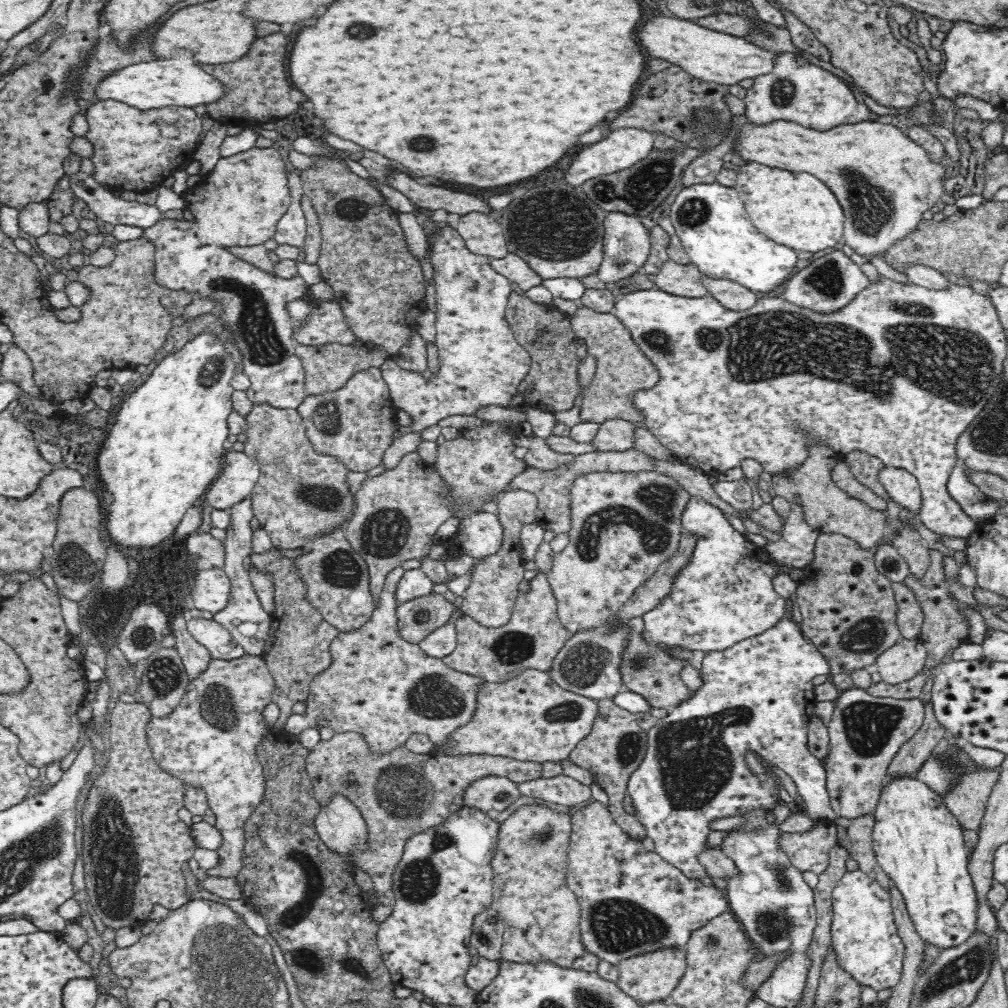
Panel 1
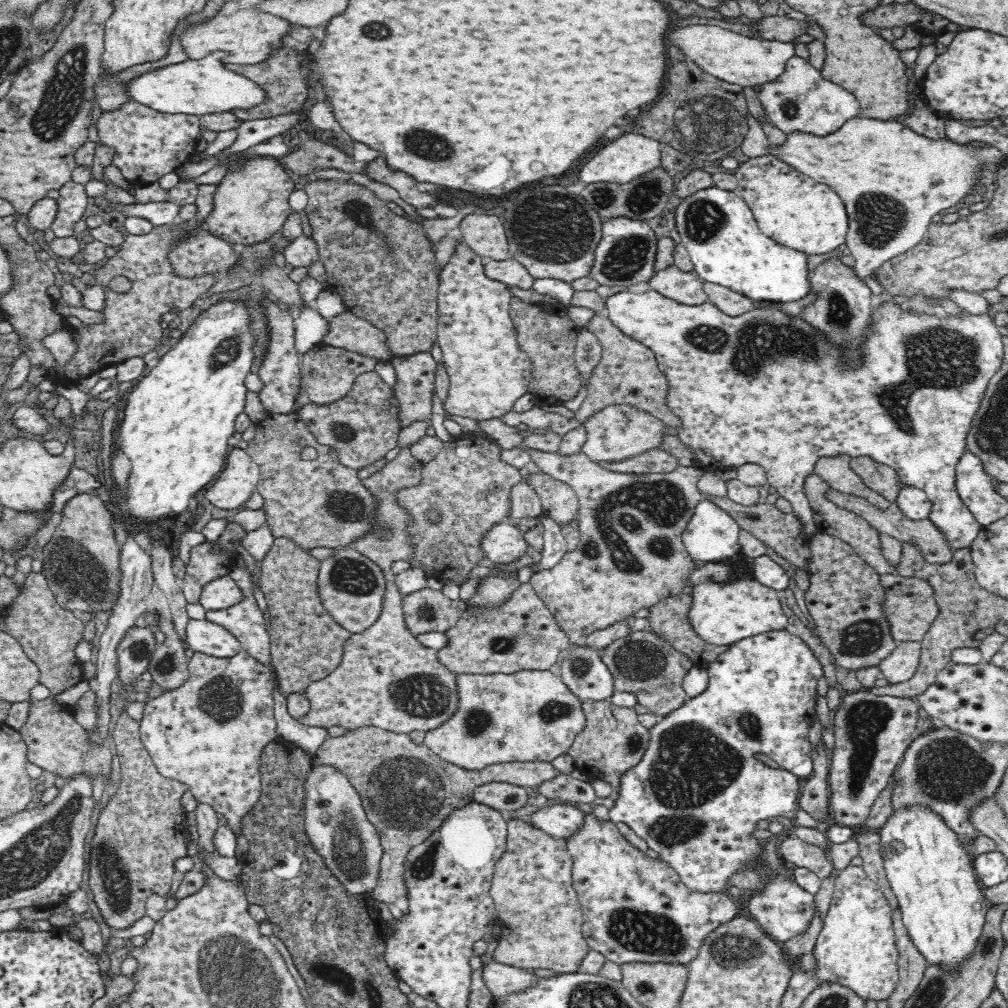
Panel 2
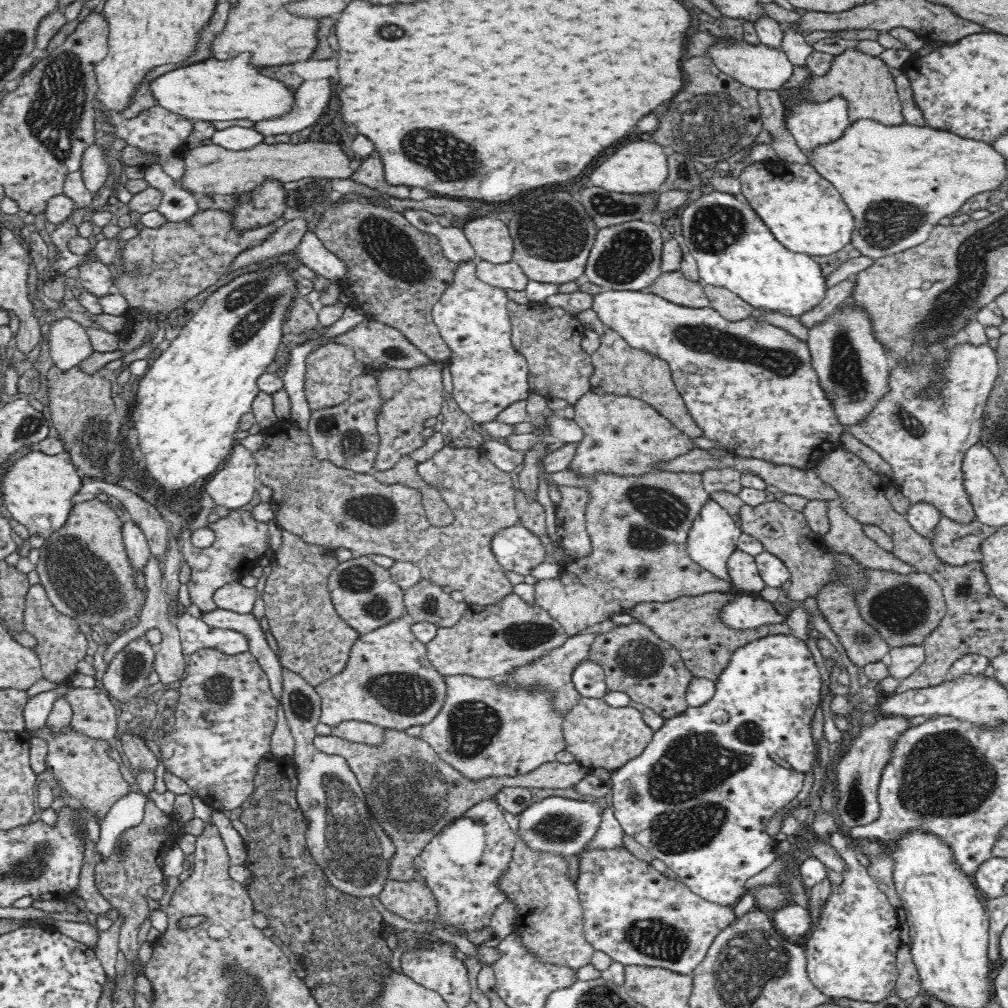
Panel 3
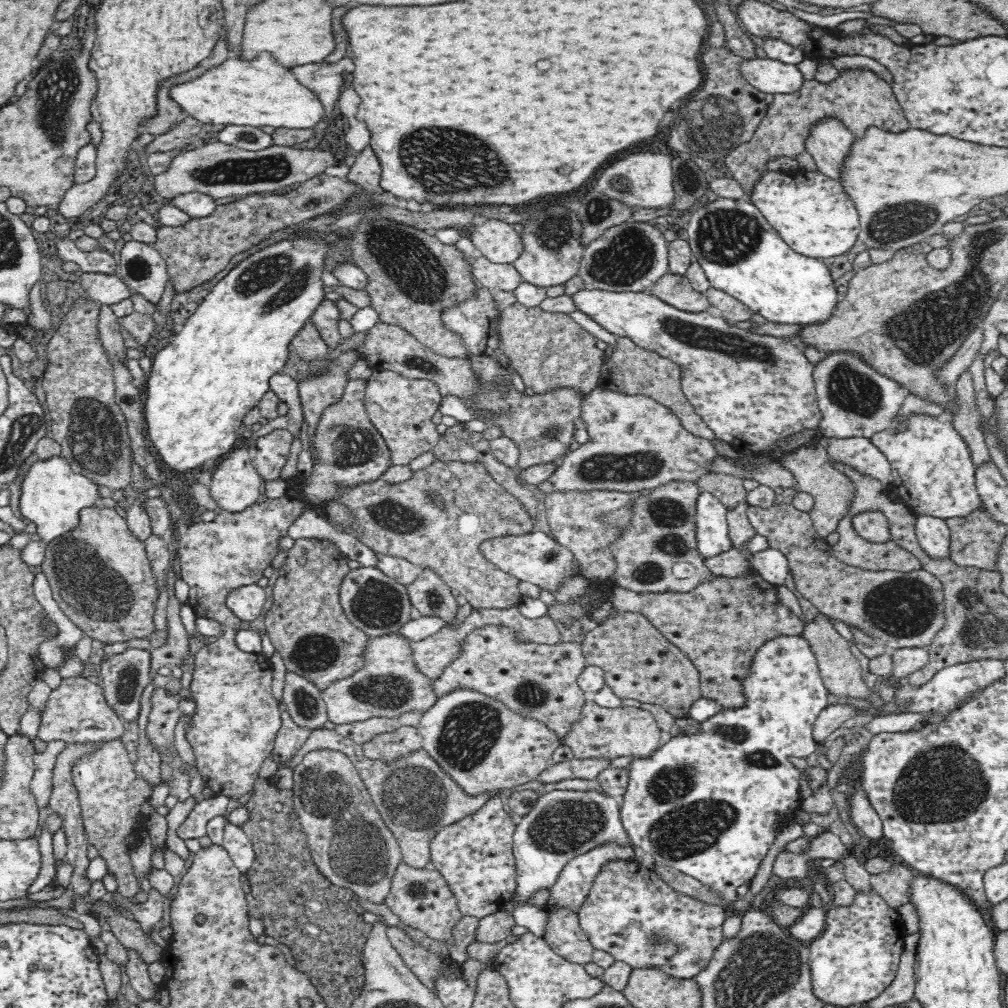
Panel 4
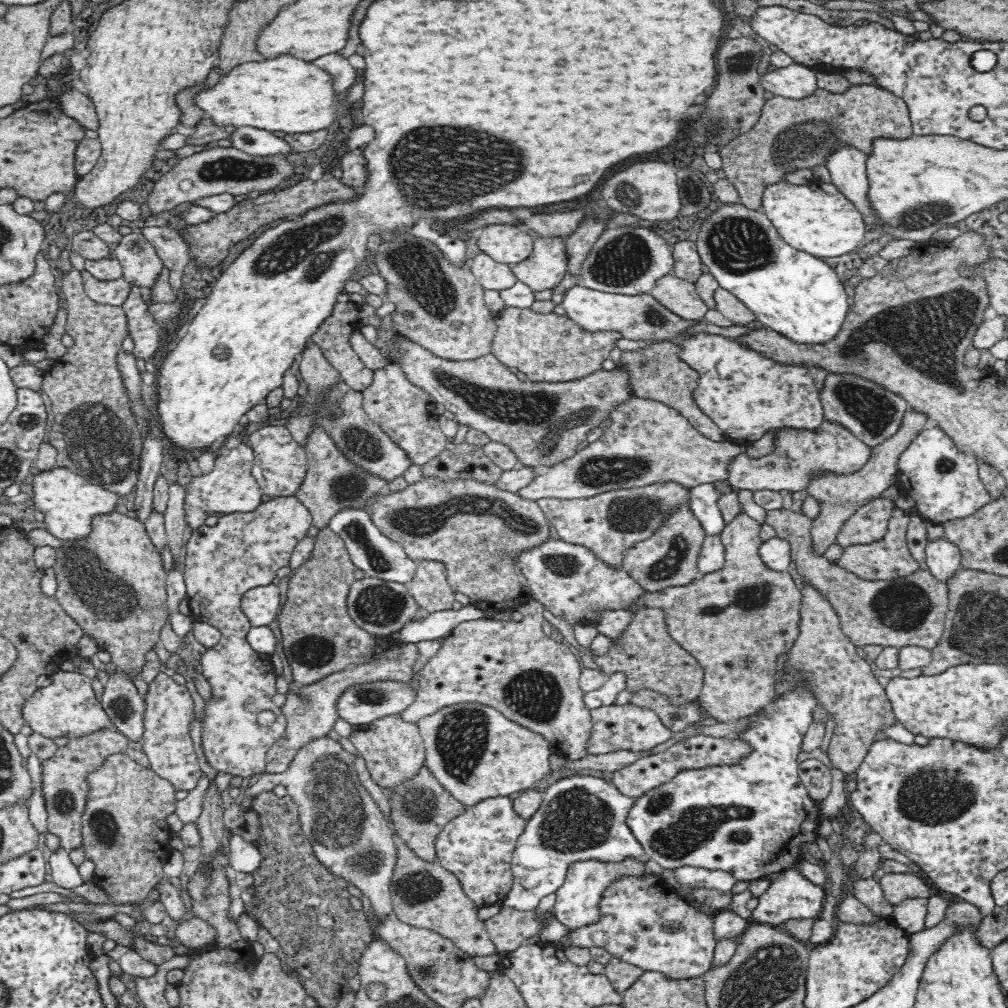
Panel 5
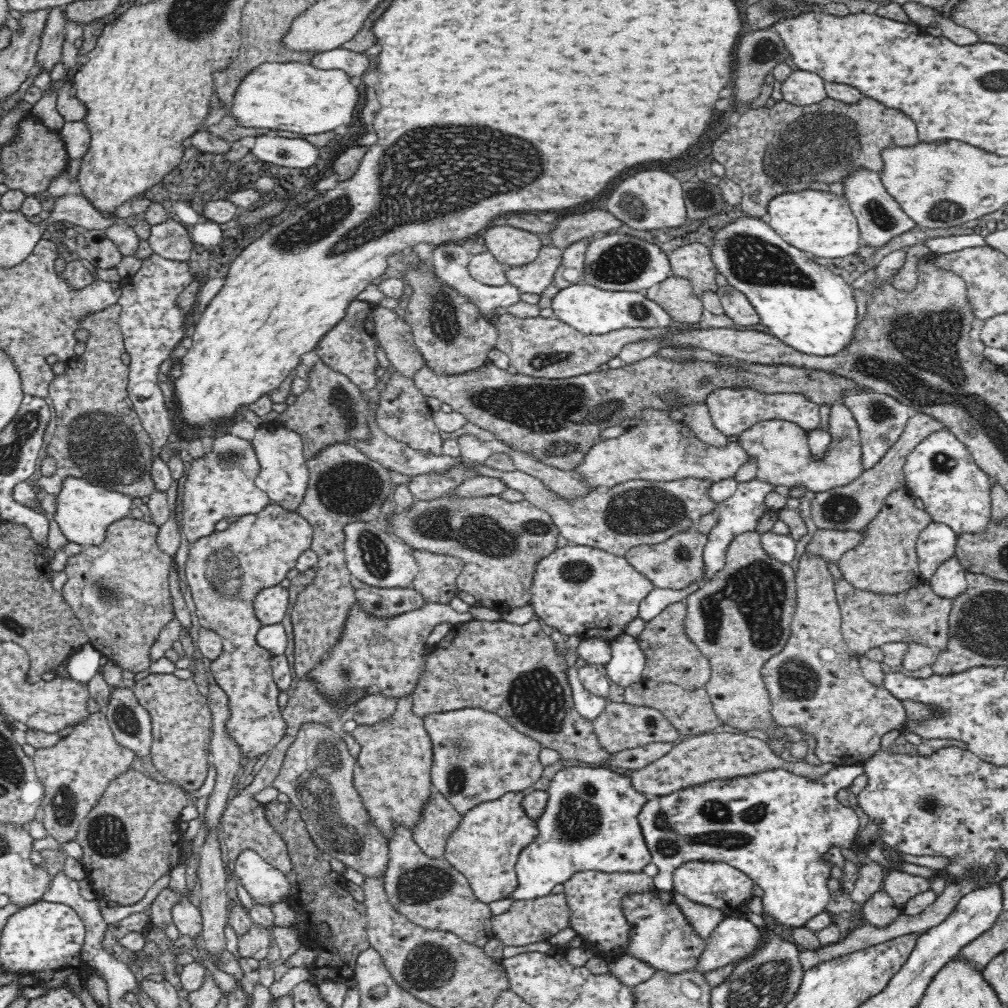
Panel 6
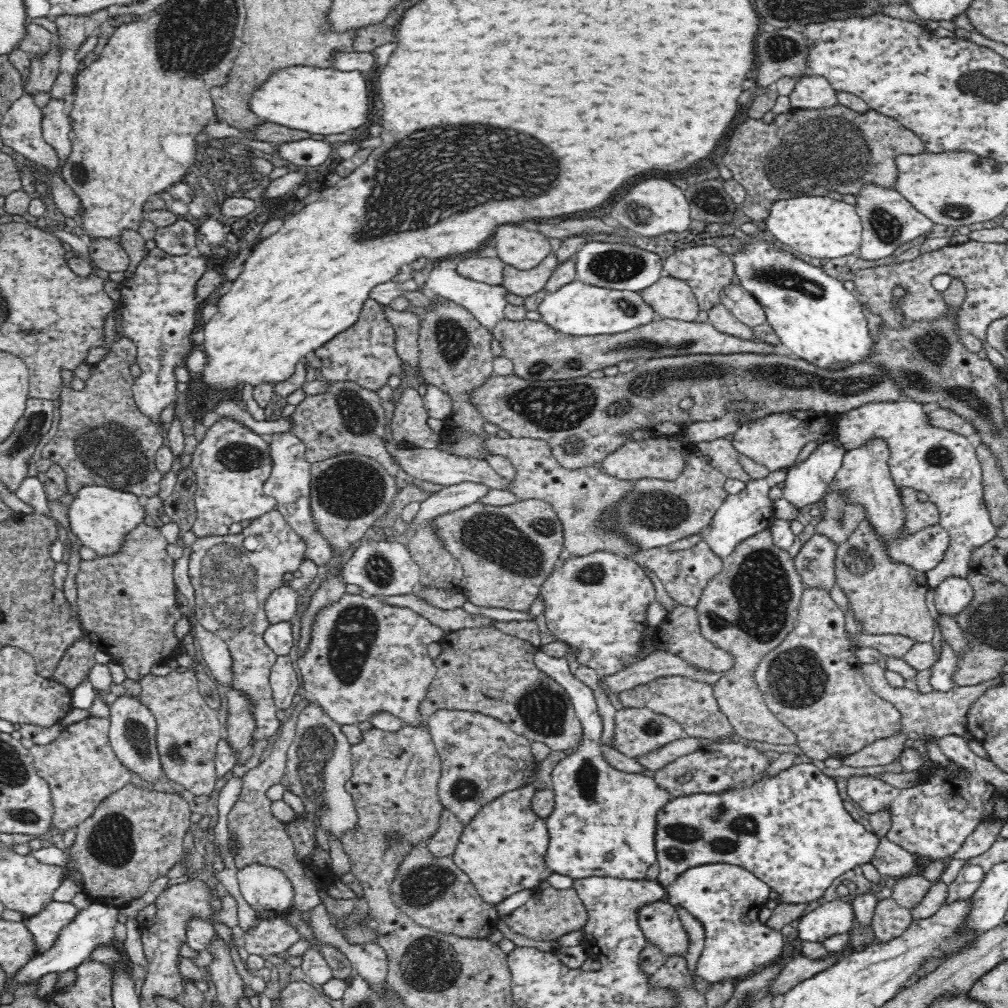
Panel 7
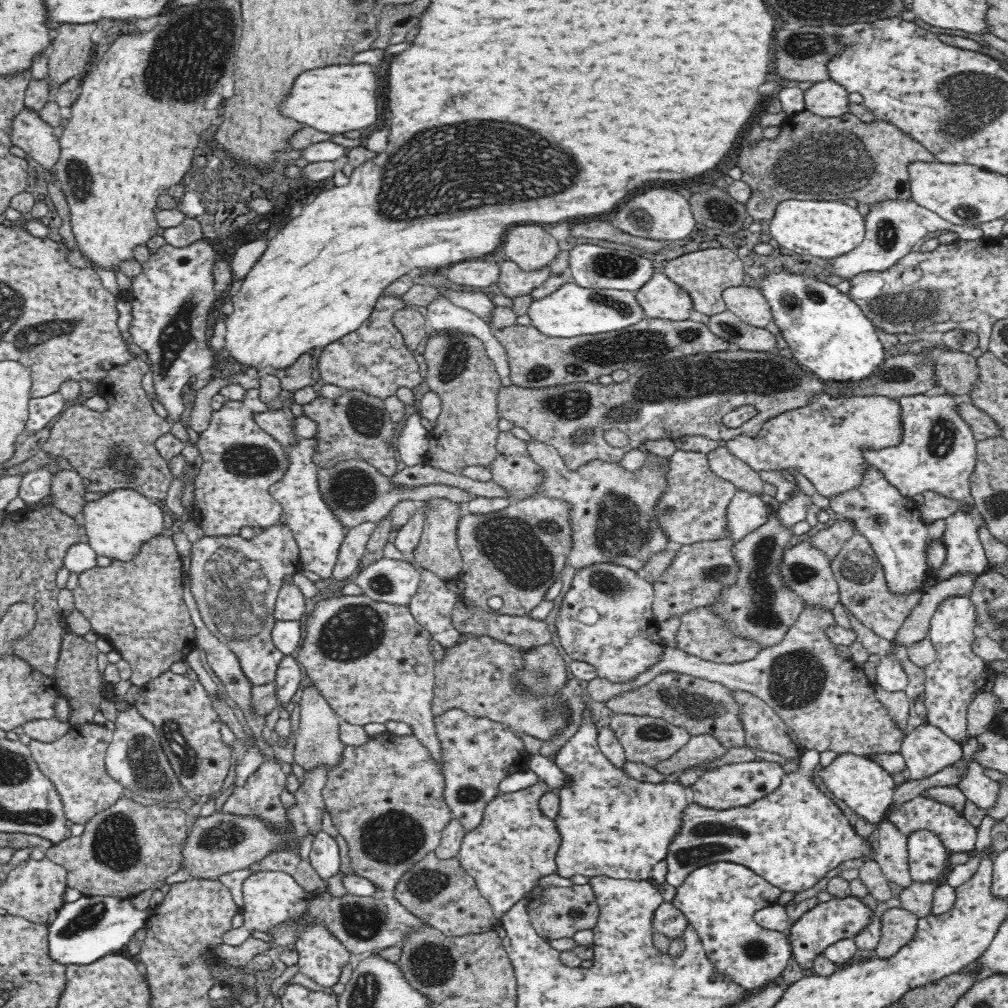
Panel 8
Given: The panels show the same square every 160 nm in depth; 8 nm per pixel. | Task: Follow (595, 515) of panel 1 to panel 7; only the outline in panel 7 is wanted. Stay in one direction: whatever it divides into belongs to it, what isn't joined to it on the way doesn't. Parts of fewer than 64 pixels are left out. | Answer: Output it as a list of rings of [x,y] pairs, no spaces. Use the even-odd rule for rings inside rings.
[[[704,540],[698,541],[692,548],[684,548],[678,552],[672,552],[664,547],[644,549],[631,558],[636,560],[640,566],[650,567],[658,574],[664,583],[665,591],[676,604],[692,608],[700,602],[700,596],[702,596],[704,588],[708,586],[708,582],[724,570],[724,558],[716,555]]]

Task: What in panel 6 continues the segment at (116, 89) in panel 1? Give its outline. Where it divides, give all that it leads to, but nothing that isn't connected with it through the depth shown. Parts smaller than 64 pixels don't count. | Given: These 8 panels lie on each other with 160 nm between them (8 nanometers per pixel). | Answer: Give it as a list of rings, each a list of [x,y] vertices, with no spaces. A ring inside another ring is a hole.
[[[288,62],[288,64],[262,64],[260,68],[256,68],[256,72],[252,72],[252,76],[248,76],[248,80],[244,80],[244,84],[240,84],[240,92],[236,92],[236,104],[232,104],[232,112],[226,112],[226,114],[232,114],[238,122],[238,126],[246,128],[267,128],[273,133],[278,130],[288,130],[290,132],[296,132],[296,134],[322,134],[322,132],[328,132],[328,130],[337,130],[338,126],[350,126],[352,120],[354,120],[354,112],[356,112],[356,106],[358,106],[358,90],[350,84],[350,78],[342,72],[342,70],[318,70],[310,64],[302,64],[302,62]]]

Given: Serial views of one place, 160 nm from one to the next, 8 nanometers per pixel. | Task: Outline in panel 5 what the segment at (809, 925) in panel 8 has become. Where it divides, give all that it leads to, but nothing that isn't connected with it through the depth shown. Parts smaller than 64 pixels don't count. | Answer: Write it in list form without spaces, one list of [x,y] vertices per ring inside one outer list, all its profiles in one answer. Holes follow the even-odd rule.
[[[784,654],[782,660],[780,660],[780,666],[778,666],[778,672],[776,674],[776,686],[778,687],[779,694],[759,713],[755,715],[748,716],[746,718],[746,728],[736,732],[734,739],[740,739],[744,741],[748,747],[750,747],[750,752],[746,756],[742,756],[736,764],[722,764],[722,766],[704,766],[704,768],[684,768],[680,770],[672,780],[668,782],[662,782],[654,788],[650,788],[648,792],[644,792],[642,796],[634,799],[634,804],[630,810],[628,810],[627,824],[631,828],[632,834],[636,837],[636,840],[642,845],[644,852],[648,855],[649,860],[654,860],[657,862],[662,869],[676,869],[676,868],[686,868],[688,865],[692,865],[693,868],[704,868],[705,870],[723,870],[723,872],[731,873],[731,876],[740,881],[750,881],[754,882],[757,879],[768,879],[771,884],[766,892],[759,896],[759,904],[756,909],[751,912],[752,919],[760,923],[768,923],[770,925],[775,925],[782,927],[784,920],[790,920],[790,918],[818,918],[818,914],[822,913],[822,904],[825,903],[824,891],[818,886],[814,886],[812,882],[809,882],[804,876],[798,874],[796,870],[786,870],[790,864],[794,864],[796,856],[808,848],[806,852],[816,852],[818,846],[816,846],[816,824],[818,824],[818,816],[820,816],[820,809],[818,809],[818,804],[815,800],[808,795],[806,786],[801,783],[801,778],[799,777],[799,764],[796,762],[798,754],[802,752],[802,741],[806,731],[809,726],[815,721],[814,720],[814,710],[818,704],[817,698],[815,698],[815,692],[813,688],[807,684],[806,675],[792,667],[789,662],[789,656]]]

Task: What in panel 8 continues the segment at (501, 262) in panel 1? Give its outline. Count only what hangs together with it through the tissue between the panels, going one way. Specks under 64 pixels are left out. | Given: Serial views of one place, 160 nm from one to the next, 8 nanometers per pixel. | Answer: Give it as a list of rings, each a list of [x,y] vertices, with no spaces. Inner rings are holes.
[[[486,258],[471,259],[452,265],[446,270],[446,276],[450,282],[464,288],[488,288],[498,280],[499,263]]]

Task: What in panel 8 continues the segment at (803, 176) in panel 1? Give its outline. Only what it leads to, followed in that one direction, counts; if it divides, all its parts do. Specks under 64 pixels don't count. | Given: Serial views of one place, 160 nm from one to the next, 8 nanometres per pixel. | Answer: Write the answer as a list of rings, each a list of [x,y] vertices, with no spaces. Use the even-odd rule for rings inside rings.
[[[794,198],[778,204],[774,218],[770,220],[770,236],[779,246],[798,254],[810,254],[822,260],[833,259],[854,250],[864,240],[866,227],[864,216],[848,204],[834,200]]]

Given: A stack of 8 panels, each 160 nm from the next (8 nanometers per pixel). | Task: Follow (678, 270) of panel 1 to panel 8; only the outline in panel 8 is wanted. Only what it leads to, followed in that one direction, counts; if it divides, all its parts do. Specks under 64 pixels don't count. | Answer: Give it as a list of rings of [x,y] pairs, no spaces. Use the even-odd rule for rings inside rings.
[[[656,269],[638,290],[635,299],[650,319],[683,321],[689,318],[692,301],[687,292]]]

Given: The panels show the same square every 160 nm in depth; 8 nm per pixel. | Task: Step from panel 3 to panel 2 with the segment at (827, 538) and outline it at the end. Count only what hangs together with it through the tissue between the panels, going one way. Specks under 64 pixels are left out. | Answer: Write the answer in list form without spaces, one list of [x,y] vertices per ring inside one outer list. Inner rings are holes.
[[[814,471],[806,476],[806,480],[804,480],[803,491],[812,506],[812,518],[815,521],[815,526],[821,533],[834,536],[850,544],[859,556],[870,564],[872,568],[876,569],[880,575],[897,574],[894,567],[892,567],[892,565],[884,559],[884,555],[882,555],[882,551],[880,550],[880,532],[877,529],[874,529],[868,522],[864,521],[861,516],[858,516],[845,508],[839,508],[837,504],[828,500],[827,494],[831,490],[831,486],[826,484],[826,481],[822,480]]]

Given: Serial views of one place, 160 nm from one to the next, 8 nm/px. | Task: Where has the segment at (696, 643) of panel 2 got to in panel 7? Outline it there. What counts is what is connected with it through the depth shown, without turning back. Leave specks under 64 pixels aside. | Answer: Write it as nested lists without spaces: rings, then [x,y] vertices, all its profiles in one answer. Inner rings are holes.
[[[772,530],[758,532],[734,548],[724,561],[724,570],[708,582],[695,606],[700,631],[712,643],[734,653],[737,665],[714,688],[720,709],[726,713],[737,738],[795,749],[797,738],[770,712],[752,676],[761,658],[776,648],[794,628],[800,612],[804,583],[788,551],[774,543]]]

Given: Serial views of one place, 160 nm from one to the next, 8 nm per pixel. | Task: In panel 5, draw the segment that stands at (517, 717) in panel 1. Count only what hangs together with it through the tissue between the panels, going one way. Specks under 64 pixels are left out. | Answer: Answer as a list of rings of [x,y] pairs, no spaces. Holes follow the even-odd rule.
[[[482,703],[452,704],[416,723],[425,744],[425,765],[437,782],[465,806],[526,791],[552,771],[550,756],[555,751],[549,742],[491,706]]]

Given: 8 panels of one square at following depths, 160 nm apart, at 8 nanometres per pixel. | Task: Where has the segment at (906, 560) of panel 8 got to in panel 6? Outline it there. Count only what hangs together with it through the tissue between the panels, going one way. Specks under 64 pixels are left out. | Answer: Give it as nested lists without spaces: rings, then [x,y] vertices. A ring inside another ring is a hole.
[[[856,388],[852,389],[852,392],[846,392],[839,403],[850,410],[858,423],[864,471],[872,469],[885,456],[892,444],[900,439],[913,413],[911,408],[889,394],[876,393],[868,388]],[[932,522],[917,539],[917,558],[921,575],[929,580],[944,560],[955,555],[957,535],[943,523]]]

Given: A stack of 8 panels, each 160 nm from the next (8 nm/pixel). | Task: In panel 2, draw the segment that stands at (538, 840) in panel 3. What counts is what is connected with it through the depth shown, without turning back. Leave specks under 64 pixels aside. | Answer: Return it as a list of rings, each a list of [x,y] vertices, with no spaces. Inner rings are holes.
[[[559,804],[542,808],[528,817],[533,826],[543,830],[550,836],[570,838],[574,830],[578,830],[584,822],[584,812],[574,804]]]

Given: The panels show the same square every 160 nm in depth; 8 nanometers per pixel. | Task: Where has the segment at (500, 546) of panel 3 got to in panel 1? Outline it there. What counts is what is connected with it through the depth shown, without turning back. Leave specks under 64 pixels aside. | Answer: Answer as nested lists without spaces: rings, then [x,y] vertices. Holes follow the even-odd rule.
[[[474,510],[460,518],[460,526],[455,535],[454,547],[459,554],[474,558],[494,554],[503,540],[503,527],[498,515],[492,512]]]

